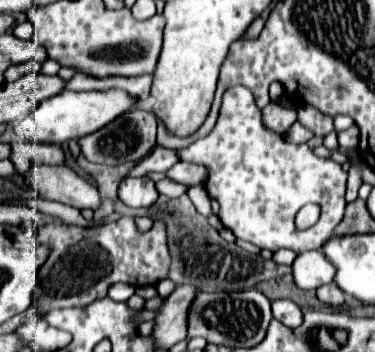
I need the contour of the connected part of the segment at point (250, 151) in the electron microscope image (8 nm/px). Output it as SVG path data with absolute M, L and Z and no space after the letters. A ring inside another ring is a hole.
M234 86L224 92L220 116L214 130L206 138L196 140L186 150L180 150L180 158L186 162L202 164L210 170L206 190L220 204L218 216L222 224L228 230L232 230L236 238L252 242L258 248L266 248L270 252L276 252L280 248L290 248L296 254L306 250L318 250L332 236L336 224L344 216L344 208L346 208L344 192L346 192L348 172L344 172L342 166L330 158L314 156L306 144L290 144L284 140L284 136L264 128L262 112L254 102L252 92L244 86ZM306 204L320 206L320 220L310 230L298 230L294 218L296 212Z

